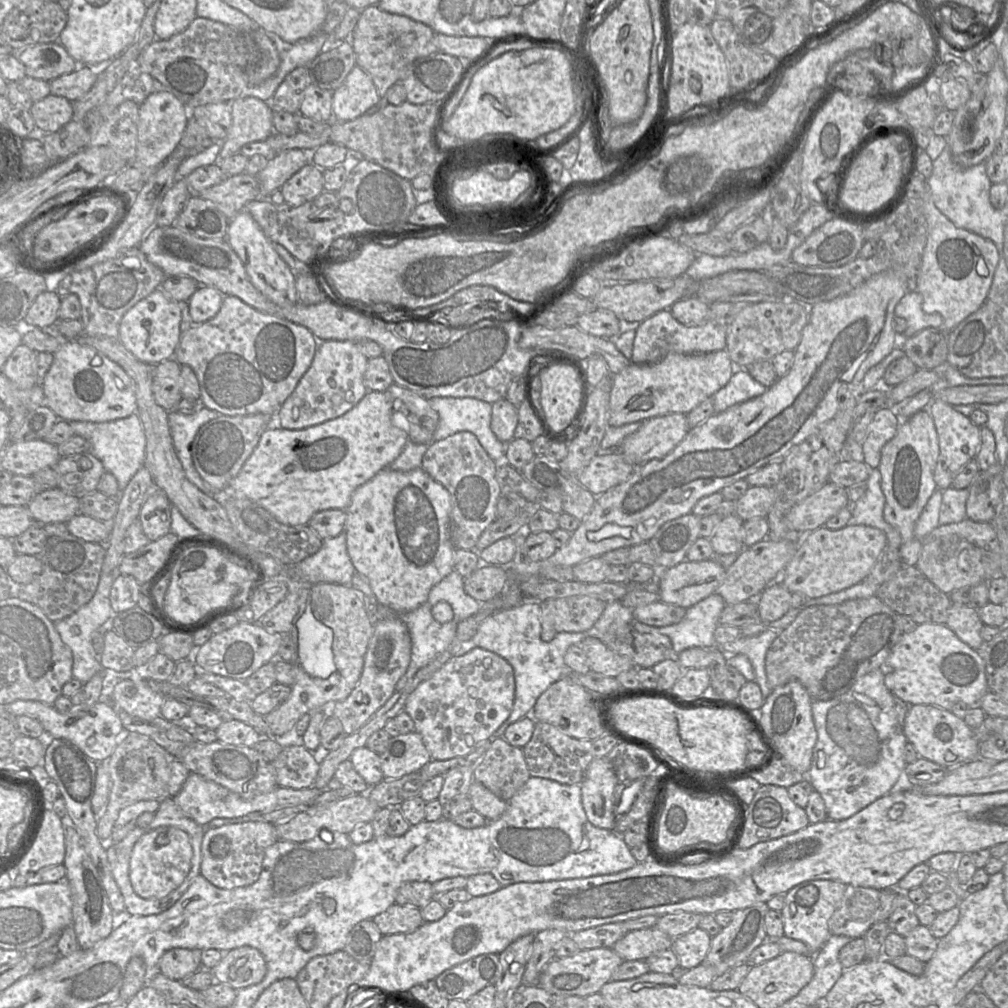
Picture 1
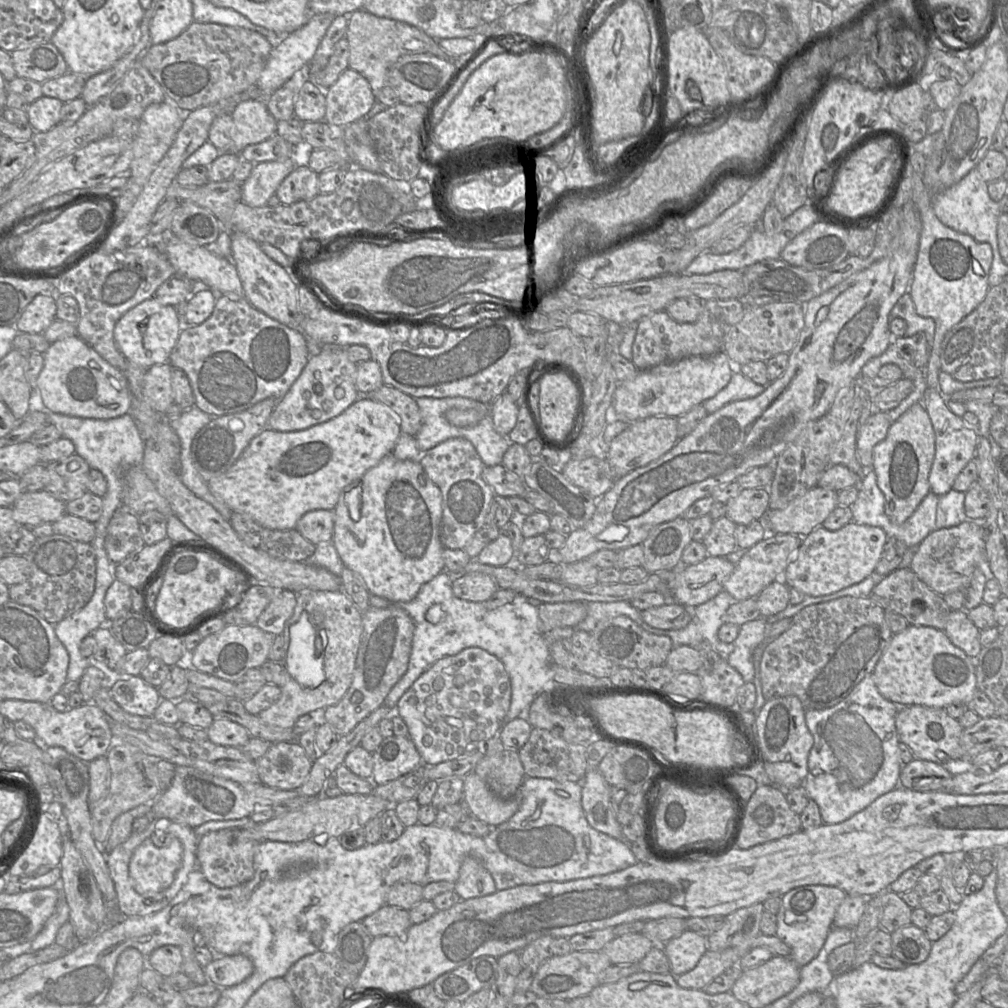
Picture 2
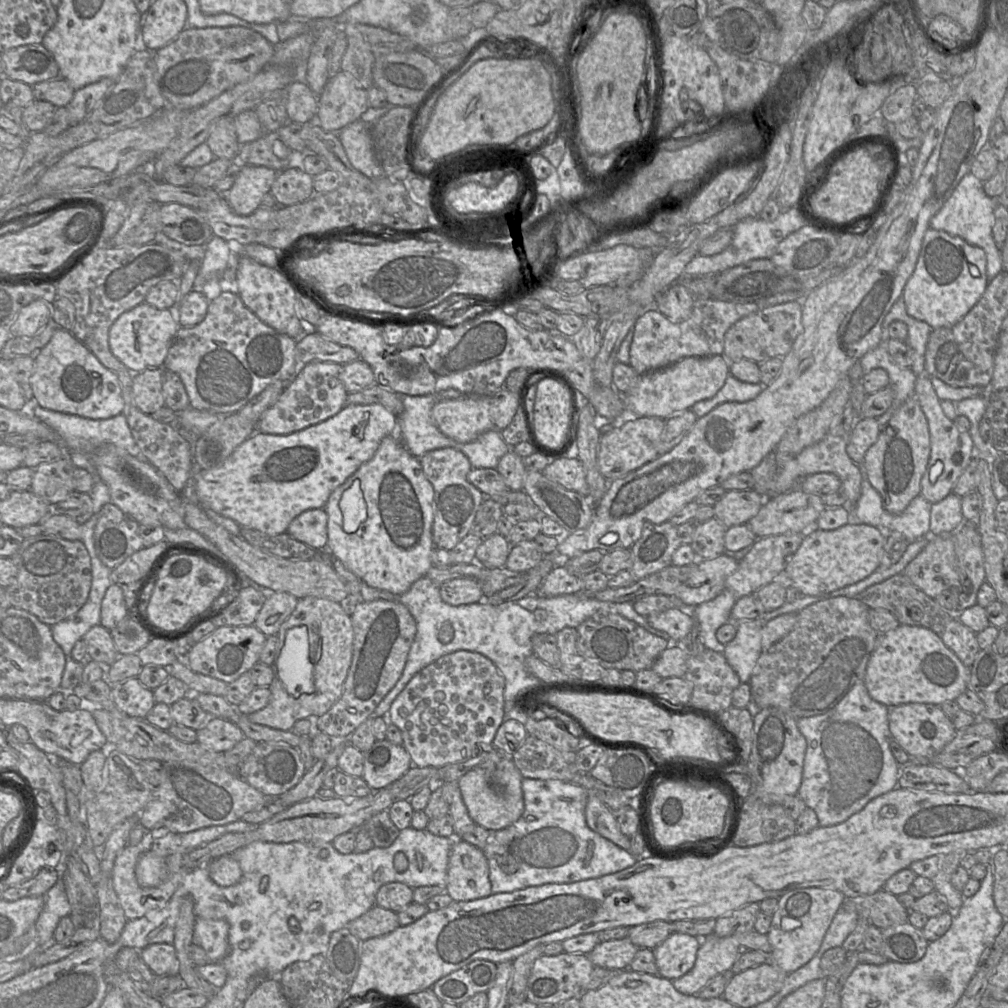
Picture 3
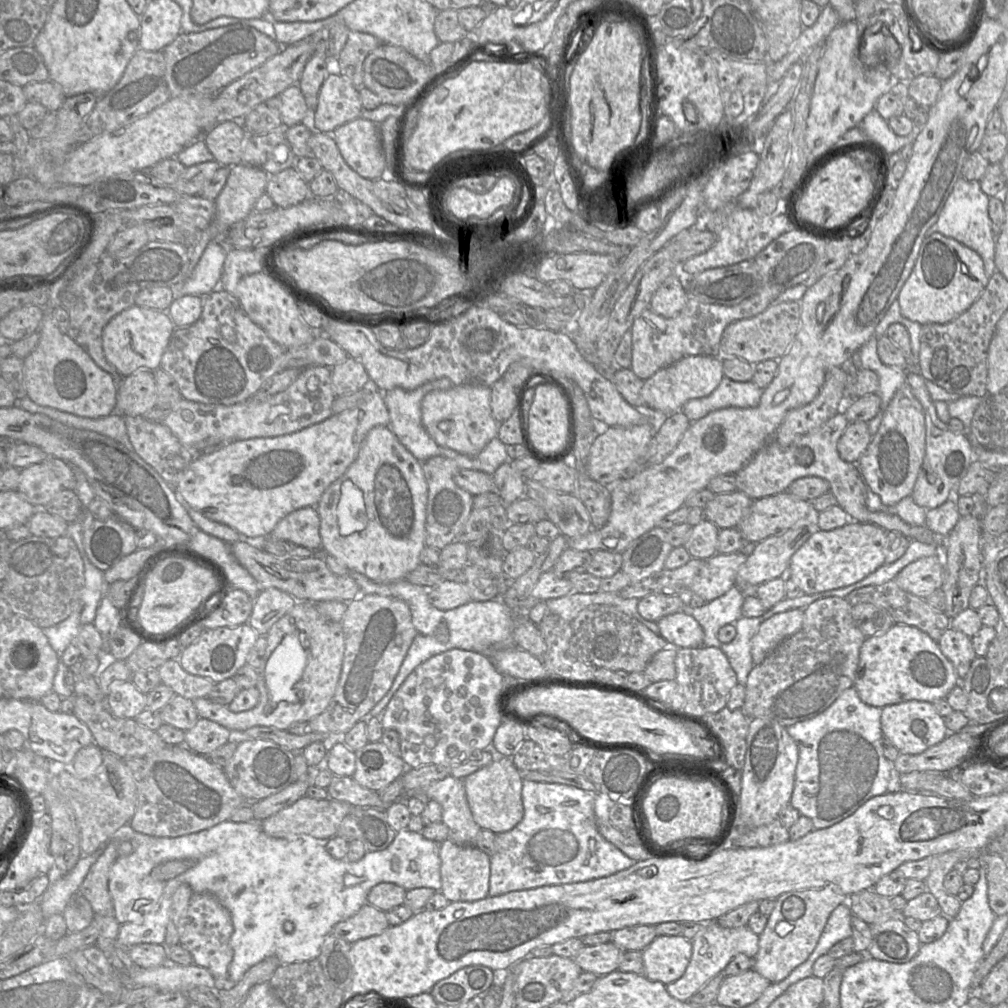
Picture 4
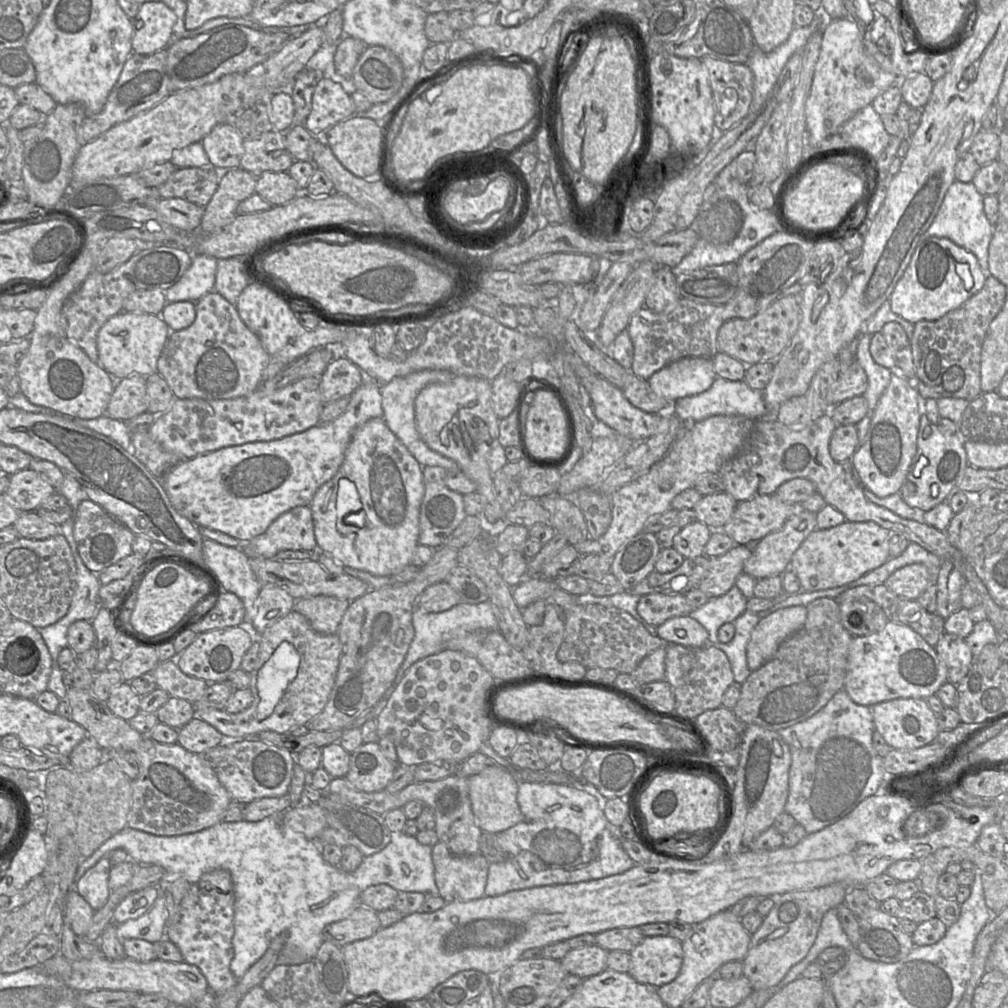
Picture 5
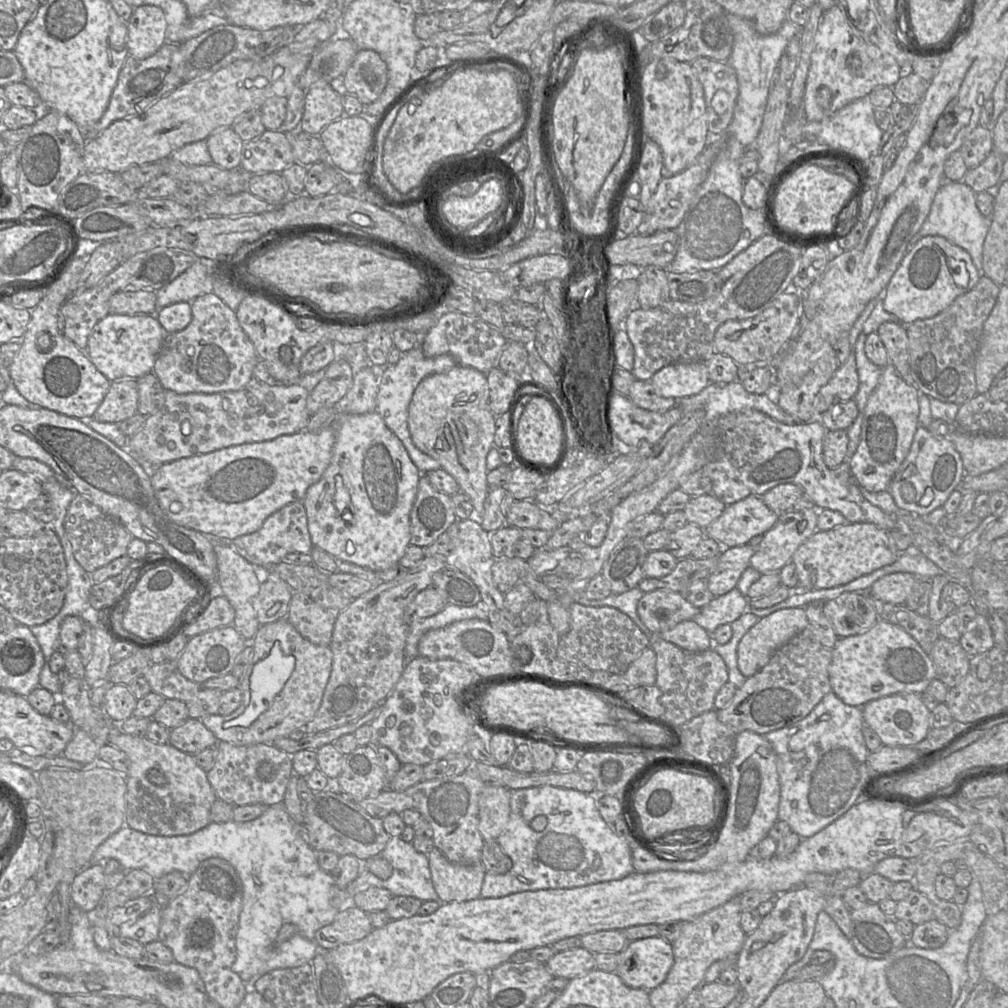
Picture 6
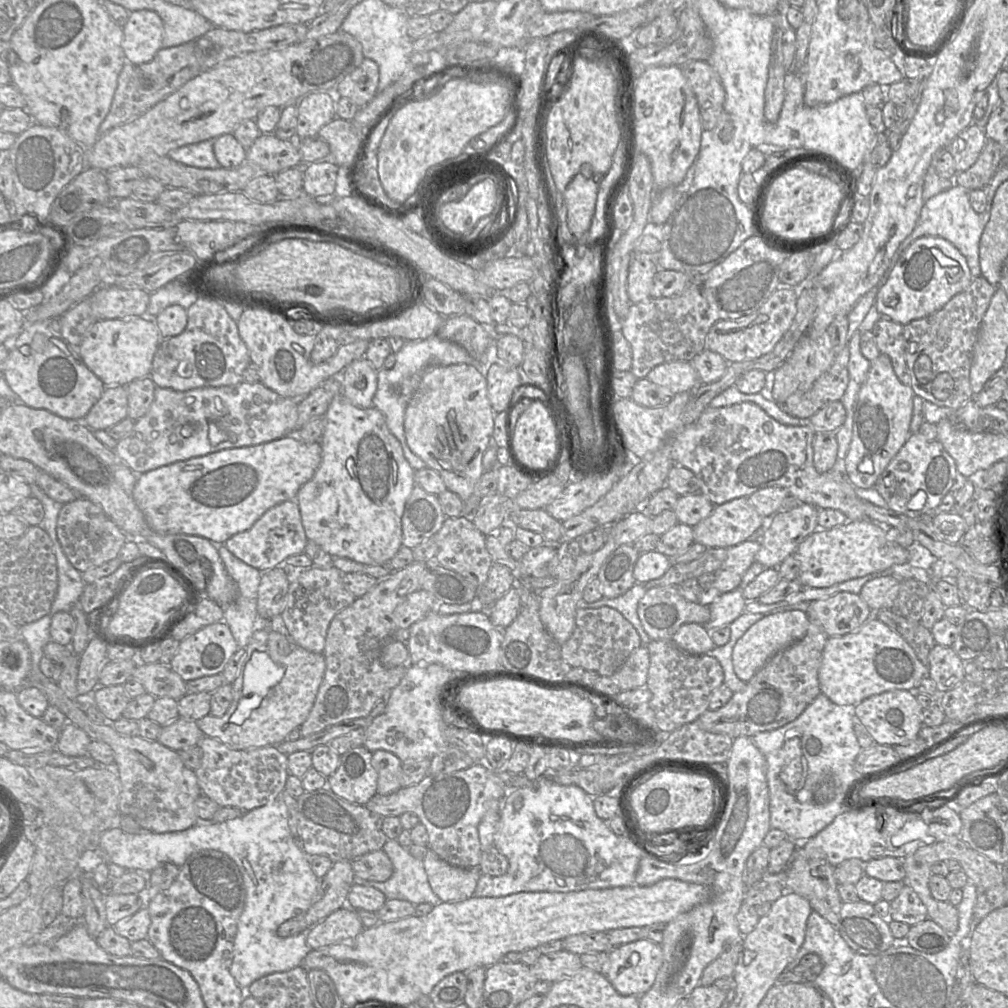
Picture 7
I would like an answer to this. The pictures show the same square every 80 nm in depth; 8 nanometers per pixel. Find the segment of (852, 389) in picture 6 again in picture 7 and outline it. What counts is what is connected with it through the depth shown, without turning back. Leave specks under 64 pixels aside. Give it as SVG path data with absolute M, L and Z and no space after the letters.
M846 346L836 354L831 367L808 391L790 396L780 404L782 409L794 417L809 419L826 405L840 401L849 383L849 358L849 348Z

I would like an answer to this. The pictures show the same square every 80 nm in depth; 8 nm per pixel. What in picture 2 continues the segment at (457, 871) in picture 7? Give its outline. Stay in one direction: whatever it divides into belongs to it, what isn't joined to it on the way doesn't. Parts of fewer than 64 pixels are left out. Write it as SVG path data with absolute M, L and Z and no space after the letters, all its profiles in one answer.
M468 856L462 862L454 891L464 900L495 893L497 888L491 873L482 862Z

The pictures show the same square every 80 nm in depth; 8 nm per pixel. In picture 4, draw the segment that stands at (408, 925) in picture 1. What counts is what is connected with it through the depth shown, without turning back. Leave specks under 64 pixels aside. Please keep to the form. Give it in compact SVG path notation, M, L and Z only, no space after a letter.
M366 903L356 914L337 923L330 934L353 944L361 939L380 935L389 926L386 913Z

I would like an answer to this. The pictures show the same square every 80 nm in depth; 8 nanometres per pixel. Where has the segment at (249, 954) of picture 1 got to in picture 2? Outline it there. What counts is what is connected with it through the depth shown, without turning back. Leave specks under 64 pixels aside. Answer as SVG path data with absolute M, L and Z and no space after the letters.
M243 954L216 956L206 965L207 981L220 988L232 987L246 980L254 970L253 962Z

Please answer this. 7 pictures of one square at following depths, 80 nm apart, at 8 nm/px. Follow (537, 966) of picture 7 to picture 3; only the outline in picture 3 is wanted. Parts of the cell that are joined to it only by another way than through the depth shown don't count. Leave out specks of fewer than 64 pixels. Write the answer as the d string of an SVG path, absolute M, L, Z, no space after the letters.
M625 937L599 942L587 955L597 967L625 970L629 968L639 949L628 937Z

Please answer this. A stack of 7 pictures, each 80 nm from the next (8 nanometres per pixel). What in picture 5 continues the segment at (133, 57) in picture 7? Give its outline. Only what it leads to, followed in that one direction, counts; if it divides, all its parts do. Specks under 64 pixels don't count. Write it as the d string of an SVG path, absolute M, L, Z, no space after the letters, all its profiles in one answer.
M150 1L141 4L137 15L131 20L134 27L134 53L151 55L168 47L173 40L172 30L177 17L163 2Z

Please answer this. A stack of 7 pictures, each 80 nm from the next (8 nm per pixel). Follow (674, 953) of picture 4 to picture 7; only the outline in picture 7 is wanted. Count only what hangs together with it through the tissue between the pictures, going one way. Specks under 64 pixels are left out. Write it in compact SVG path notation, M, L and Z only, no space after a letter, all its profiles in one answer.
M641 939L610 950L607 968L601 974L619 994L639 997L654 984L662 962L661 945Z

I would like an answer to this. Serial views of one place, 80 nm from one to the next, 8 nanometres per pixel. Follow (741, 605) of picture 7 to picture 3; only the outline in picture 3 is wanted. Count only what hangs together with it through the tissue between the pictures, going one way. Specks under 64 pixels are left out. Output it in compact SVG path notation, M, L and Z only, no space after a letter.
M723 589L715 598L695 606L693 622L698 621L699 641L707 649L723 653L725 644L718 641L717 629L730 621L730 613L737 598L728 589Z

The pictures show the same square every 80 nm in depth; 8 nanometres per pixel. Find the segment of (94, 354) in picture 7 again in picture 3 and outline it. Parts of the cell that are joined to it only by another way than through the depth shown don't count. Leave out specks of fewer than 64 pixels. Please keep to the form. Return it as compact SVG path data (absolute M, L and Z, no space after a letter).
M146 302L122 313L109 329L109 347L113 355L131 372L163 367L169 348L180 328L170 309L158 309Z

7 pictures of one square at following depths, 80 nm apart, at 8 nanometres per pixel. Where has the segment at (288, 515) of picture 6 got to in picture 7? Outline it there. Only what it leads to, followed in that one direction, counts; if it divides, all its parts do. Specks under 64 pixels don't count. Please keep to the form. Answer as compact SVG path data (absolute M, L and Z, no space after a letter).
M287 500L267 510L250 529L232 536L224 545L237 558L264 572L281 566L290 556L304 553L307 542L298 504Z

